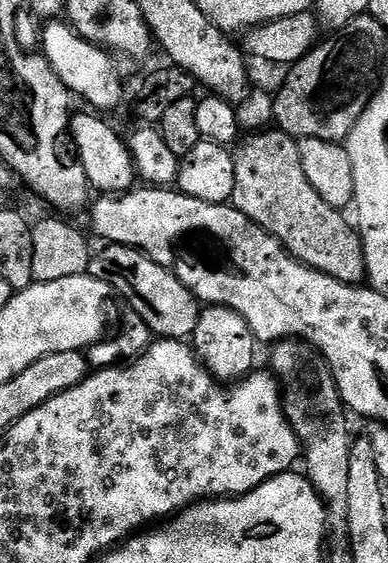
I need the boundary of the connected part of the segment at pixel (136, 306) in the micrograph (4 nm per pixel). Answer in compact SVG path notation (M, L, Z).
M112 243L104 246L104 251L96 250L87 267L87 274L97 281L105 281L116 296L127 302L126 306L135 311L145 321L152 336L159 339L190 340L197 329L201 304L192 291L169 269L157 265L145 252L135 247Z

